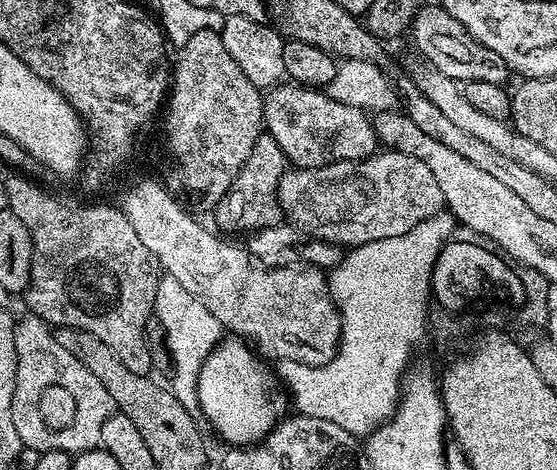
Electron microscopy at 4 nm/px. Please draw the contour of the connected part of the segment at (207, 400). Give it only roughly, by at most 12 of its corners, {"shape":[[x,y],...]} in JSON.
{"shape":[[220,340],[199,412],[227,446],[258,444],[288,393],[246,340]]}

